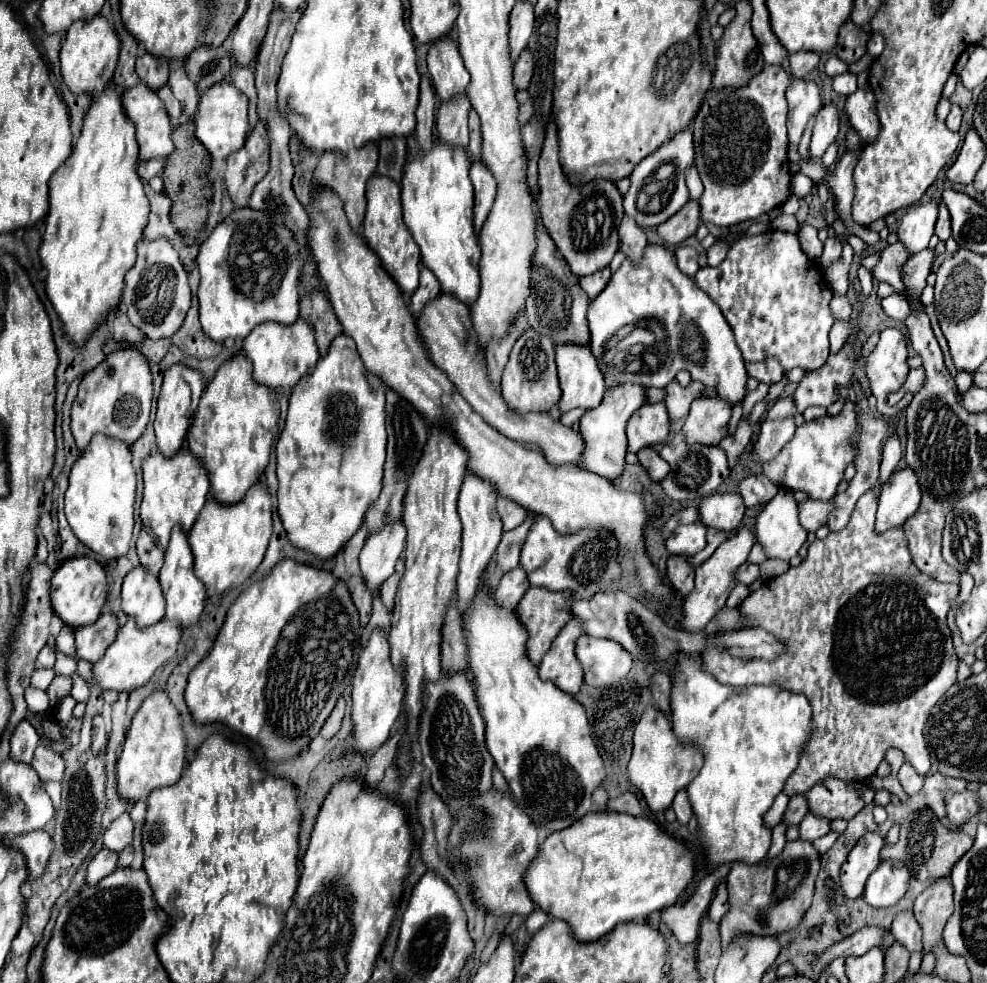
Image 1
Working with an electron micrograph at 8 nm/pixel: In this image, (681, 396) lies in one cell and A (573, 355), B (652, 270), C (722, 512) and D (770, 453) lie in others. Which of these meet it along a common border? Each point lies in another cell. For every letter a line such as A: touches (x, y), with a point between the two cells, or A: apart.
A: apart
B: touches (700, 382)
C: apart
D: apart

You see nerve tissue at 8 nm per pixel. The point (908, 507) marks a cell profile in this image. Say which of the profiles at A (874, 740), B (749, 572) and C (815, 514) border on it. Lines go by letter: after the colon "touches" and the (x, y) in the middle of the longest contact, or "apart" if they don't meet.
A: touches (875, 519)
B: apart
C: apart

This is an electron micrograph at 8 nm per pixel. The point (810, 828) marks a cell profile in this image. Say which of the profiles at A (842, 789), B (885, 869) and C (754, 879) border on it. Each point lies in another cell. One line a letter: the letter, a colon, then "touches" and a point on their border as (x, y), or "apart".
A: touches (819, 814)
B: apart
C: touches (805, 840)

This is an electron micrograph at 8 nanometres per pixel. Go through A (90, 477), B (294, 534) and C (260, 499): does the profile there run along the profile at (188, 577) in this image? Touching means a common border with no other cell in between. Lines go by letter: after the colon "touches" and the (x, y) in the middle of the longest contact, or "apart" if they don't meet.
A: apart
B: apart
C: touches (193, 566)

